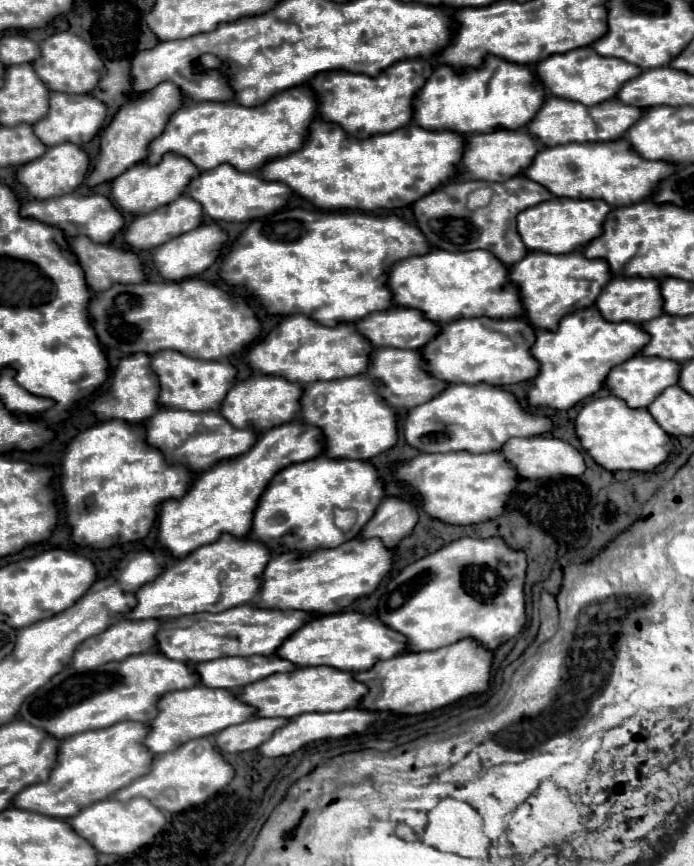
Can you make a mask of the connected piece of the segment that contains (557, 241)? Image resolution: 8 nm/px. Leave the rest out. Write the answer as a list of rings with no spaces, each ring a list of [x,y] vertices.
[[[552,198],[540,202],[518,216],[518,232],[528,250],[540,250],[550,254],[568,254],[584,248],[590,240],[600,236],[604,218],[610,206],[604,200],[572,200],[572,198]]]

